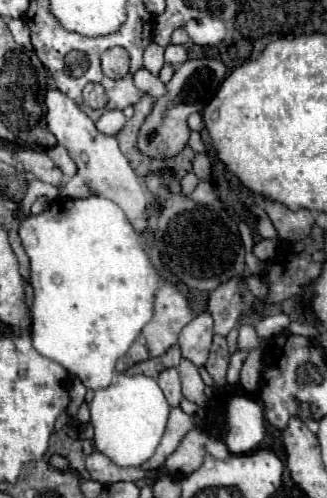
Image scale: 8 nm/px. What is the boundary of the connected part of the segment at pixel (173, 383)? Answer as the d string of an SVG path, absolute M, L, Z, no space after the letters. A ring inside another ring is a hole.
M171 368L171 370L163 370L163 374L159 374L159 388L163 390L167 402L171 408L177 408L183 394L181 394L181 380L179 380L179 372L177 368Z

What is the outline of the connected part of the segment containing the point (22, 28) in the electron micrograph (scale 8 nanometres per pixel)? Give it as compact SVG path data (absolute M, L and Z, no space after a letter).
M9 20L9 22L7 22L7 26L9 26L9 30L11 30L11 34L13 34L15 42L31 44L31 40L29 40L29 30L27 30L27 26L25 26L25 22L23 22L23 20Z

